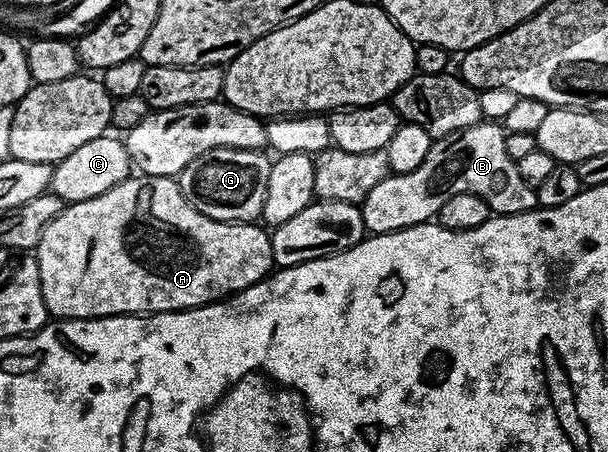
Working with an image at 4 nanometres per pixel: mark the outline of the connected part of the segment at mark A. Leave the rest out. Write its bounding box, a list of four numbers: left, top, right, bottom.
[35,175,274,320]

